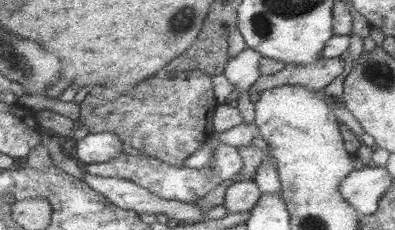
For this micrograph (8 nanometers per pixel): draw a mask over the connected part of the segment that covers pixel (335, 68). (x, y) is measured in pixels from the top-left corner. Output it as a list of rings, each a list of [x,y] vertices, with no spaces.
[[[340,57],[321,58],[313,64],[288,64],[279,74],[261,76],[251,86],[249,94],[254,92],[261,94],[264,90],[285,85],[305,86],[319,93],[343,72],[345,72],[345,60]]]

